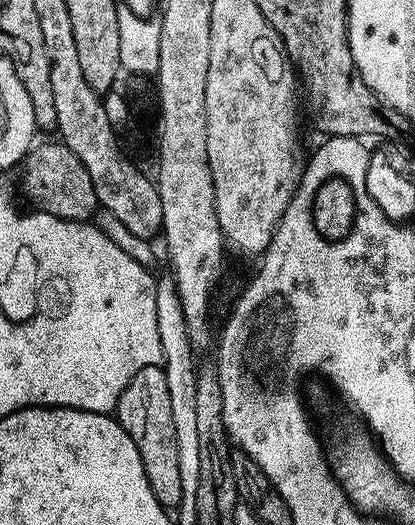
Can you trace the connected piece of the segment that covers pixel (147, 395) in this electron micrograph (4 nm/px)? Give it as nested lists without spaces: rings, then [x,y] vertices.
[[[150,365],[137,371],[129,387],[125,387],[125,391],[119,396],[119,404],[115,406],[113,413],[121,423],[121,427],[129,431],[133,443],[137,443],[137,452],[141,455],[141,463],[145,469],[145,479],[149,479],[149,487],[153,489],[153,495],[157,495],[157,499],[164,507],[178,506],[183,499],[183,492],[181,471],[177,464],[177,431],[173,431],[173,411],[169,407],[169,383],[165,383],[162,368],[158,365]]]

